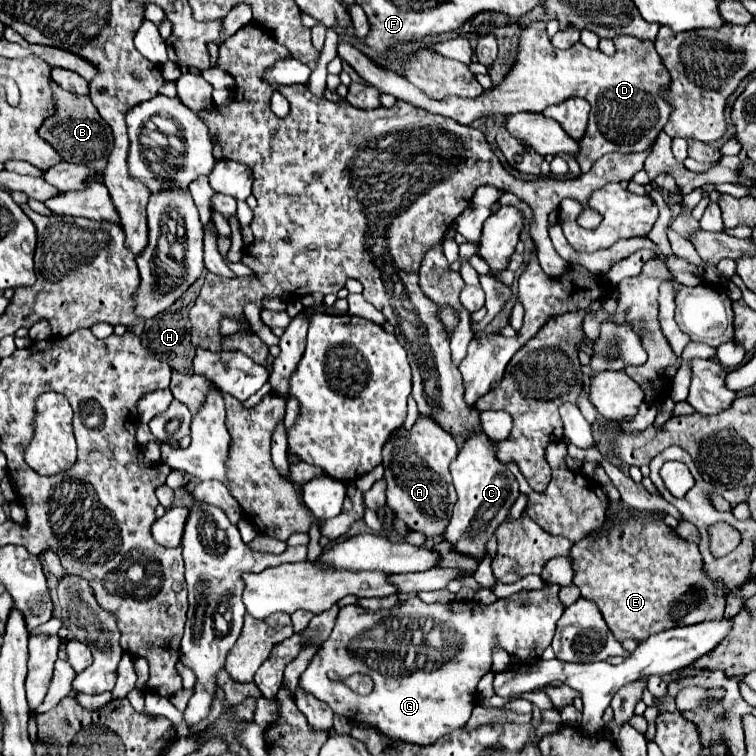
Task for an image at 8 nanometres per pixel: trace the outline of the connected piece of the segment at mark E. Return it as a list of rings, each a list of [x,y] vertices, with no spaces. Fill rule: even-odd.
[[[610,503],[606,509],[606,521],[598,531],[592,531],[582,541],[574,543],[570,549],[574,585],[580,589],[582,597],[594,601],[608,623],[616,639],[648,639],[654,633],[680,625],[696,625],[704,621],[720,621],[724,613],[724,585],[714,583],[702,571],[702,555],[696,543],[684,541],[674,529],[670,529],[662,519],[652,517],[648,511],[638,511],[628,505]],[[620,509],[628,509],[624,521],[614,521]]]

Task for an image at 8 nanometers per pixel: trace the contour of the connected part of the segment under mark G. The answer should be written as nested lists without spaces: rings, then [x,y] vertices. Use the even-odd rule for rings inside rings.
[[[544,585],[536,591],[522,589],[520,593],[498,599],[490,605],[482,605],[478,601],[452,601],[446,605],[430,605],[430,621],[424,613],[412,611],[412,617],[404,617],[400,607],[398,611],[366,611],[358,605],[346,605],[340,609],[336,627],[330,637],[324,641],[322,649],[314,655],[308,669],[300,677],[300,685],[310,691],[316,699],[330,705],[330,709],[338,715],[354,723],[370,723],[378,727],[384,735],[416,743],[416,745],[432,745],[438,737],[450,733],[452,729],[460,729],[468,723],[470,713],[476,705],[476,685],[478,681],[492,669],[492,651],[504,649],[514,657],[518,665],[536,663],[544,649],[550,645],[556,629],[556,621],[564,611],[564,603],[558,599],[560,585]],[[328,673],[336,673],[340,681],[332,681]],[[352,673],[366,673],[374,679],[374,691],[368,697],[352,693],[342,679]]]

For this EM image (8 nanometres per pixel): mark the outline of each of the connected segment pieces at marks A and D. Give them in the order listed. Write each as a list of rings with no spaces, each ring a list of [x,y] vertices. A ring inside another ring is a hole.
[[[418,417],[414,427],[406,431],[404,427],[384,443],[382,465],[386,487],[386,505],[400,517],[412,531],[422,531],[428,537],[442,537],[456,503],[456,491],[450,477],[450,463],[456,459],[458,445],[454,437],[440,429],[430,417]]]
[[[536,21],[522,31],[516,65],[504,77],[498,89],[484,91],[476,99],[446,97],[444,101],[434,101],[426,97],[406,77],[400,77],[398,73],[374,65],[364,53],[360,53],[356,47],[348,43],[338,45],[338,55],[346,59],[352,65],[352,69],[370,85],[374,85],[378,91],[390,93],[396,99],[404,99],[406,103],[422,107],[430,113],[450,117],[462,125],[470,125],[478,117],[488,117],[494,113],[504,113],[504,115],[520,113],[520,111],[542,113],[542,109],[548,105],[558,105],[570,97],[582,97],[592,105],[587,126],[588,133],[580,139],[580,157],[578,157],[580,169],[582,173],[586,173],[606,153],[612,151],[638,153],[648,149],[656,141],[656,137],[660,135],[672,113],[672,105],[668,105],[664,97],[660,97],[660,89],[668,89],[670,75],[668,69],[662,65],[654,49],[654,43],[640,41],[628,35],[616,37],[614,43],[616,43],[616,53],[612,57],[604,55],[602,51],[590,51],[582,43],[576,43],[570,49],[562,51],[552,47],[550,37],[546,33],[546,23]]]

